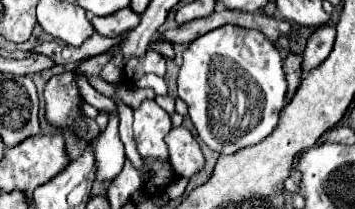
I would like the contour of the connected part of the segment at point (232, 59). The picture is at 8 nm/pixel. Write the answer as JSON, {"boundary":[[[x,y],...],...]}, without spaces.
{"boundary":[[[221,26],[193,40],[183,52],[177,86],[199,138],[219,154],[235,154],[265,140],[287,104],[287,80],[277,46],[261,32],[239,26]]]}

